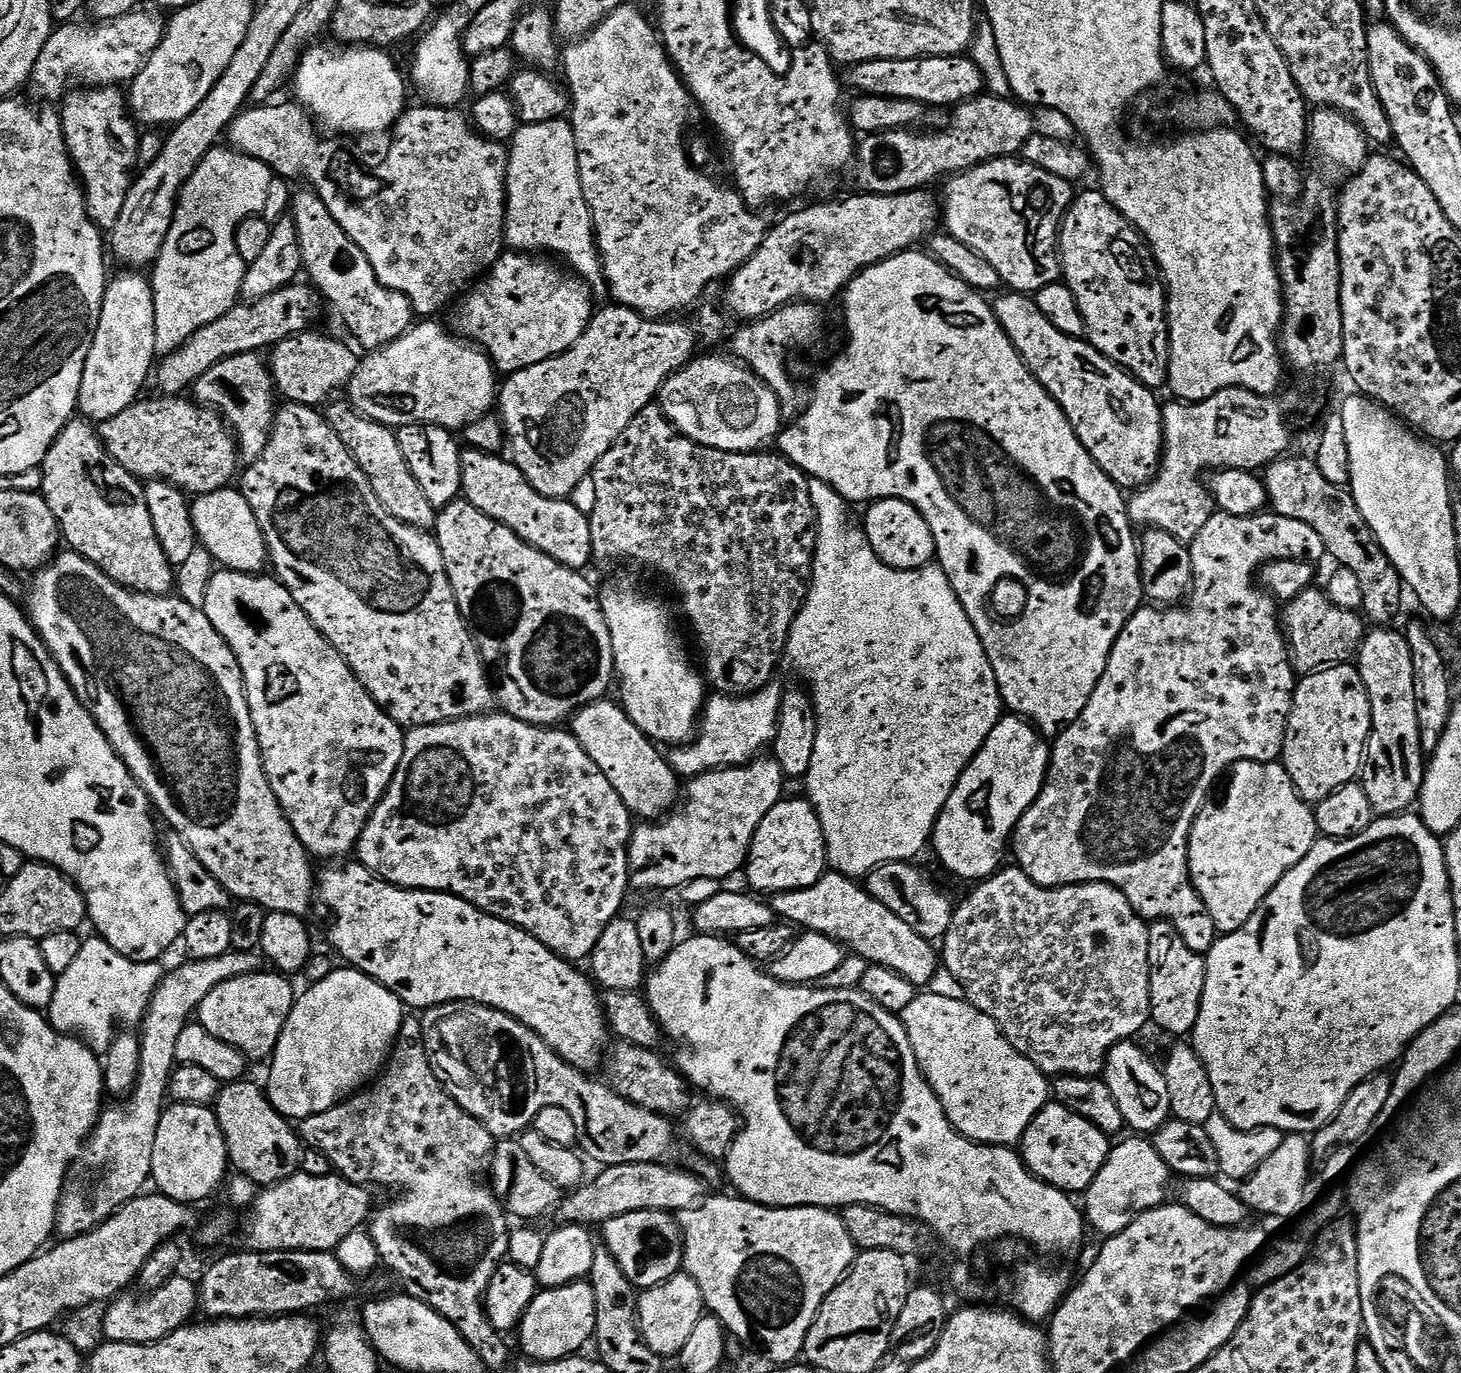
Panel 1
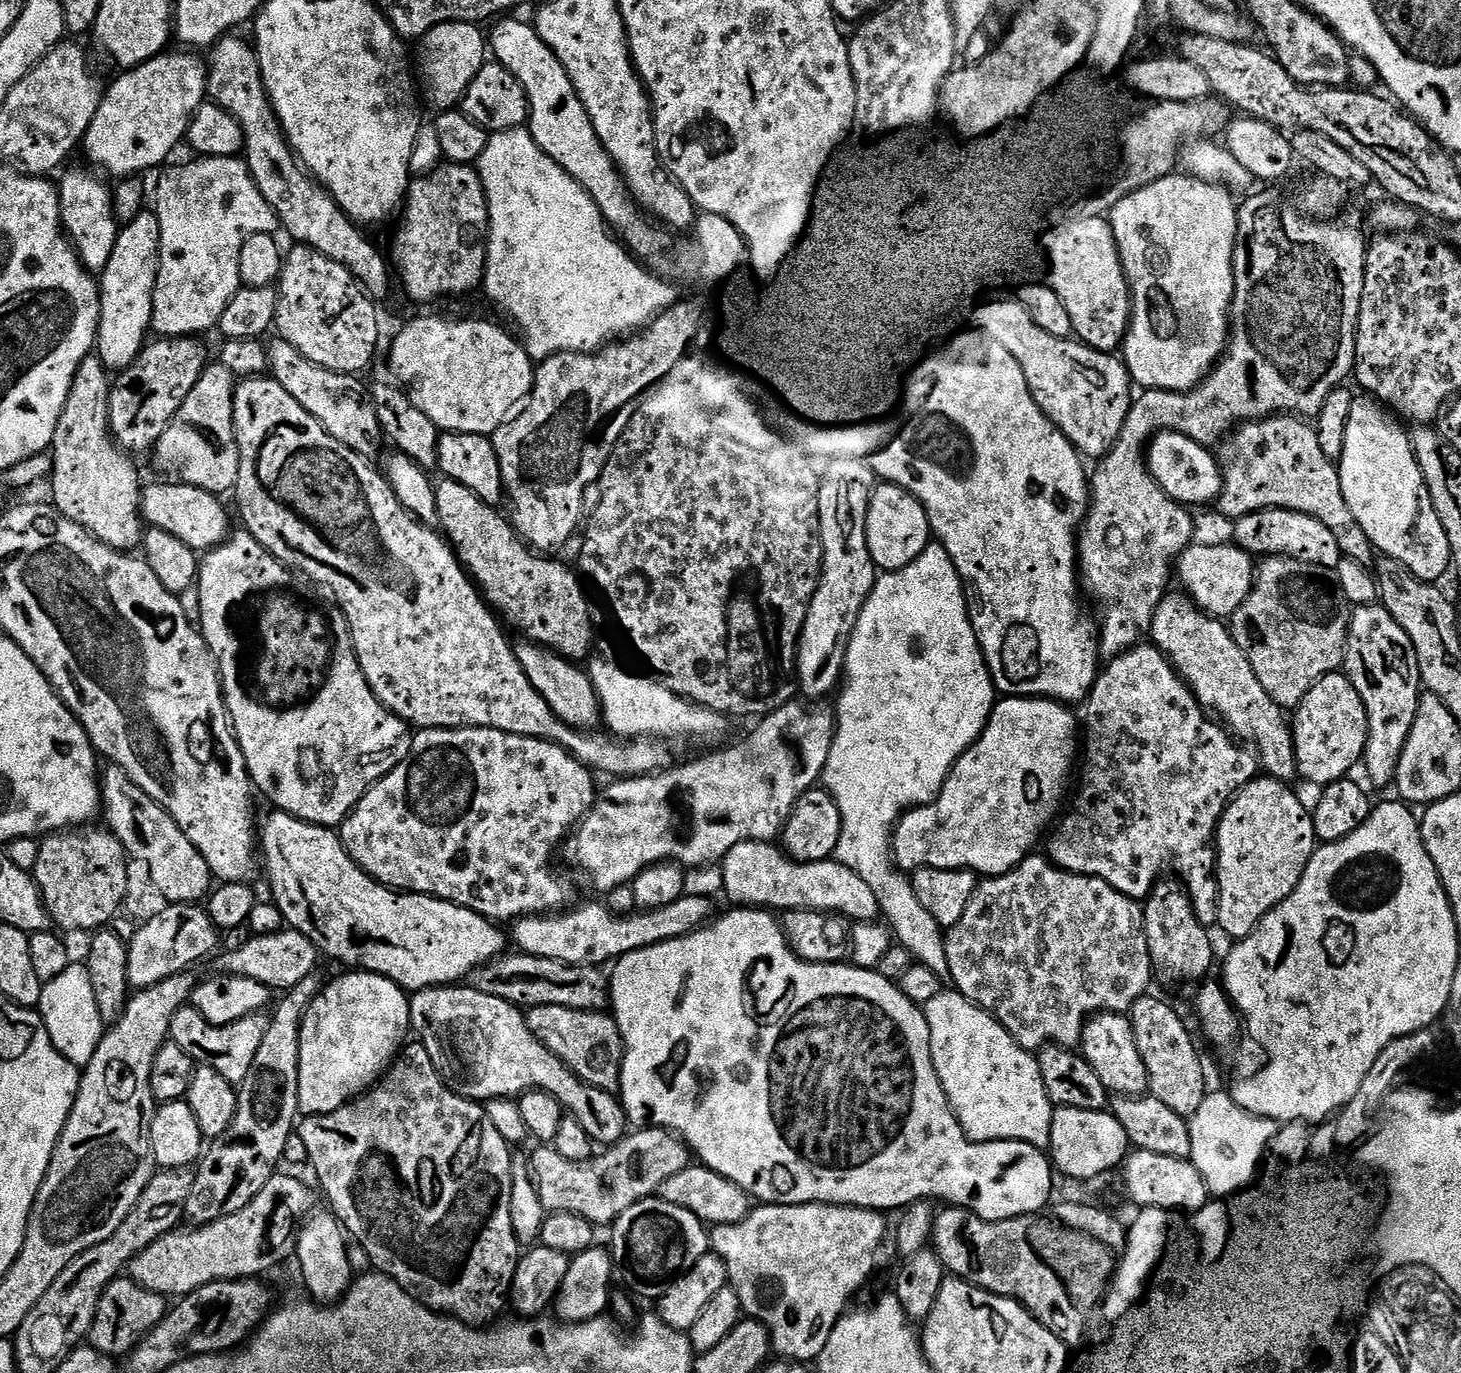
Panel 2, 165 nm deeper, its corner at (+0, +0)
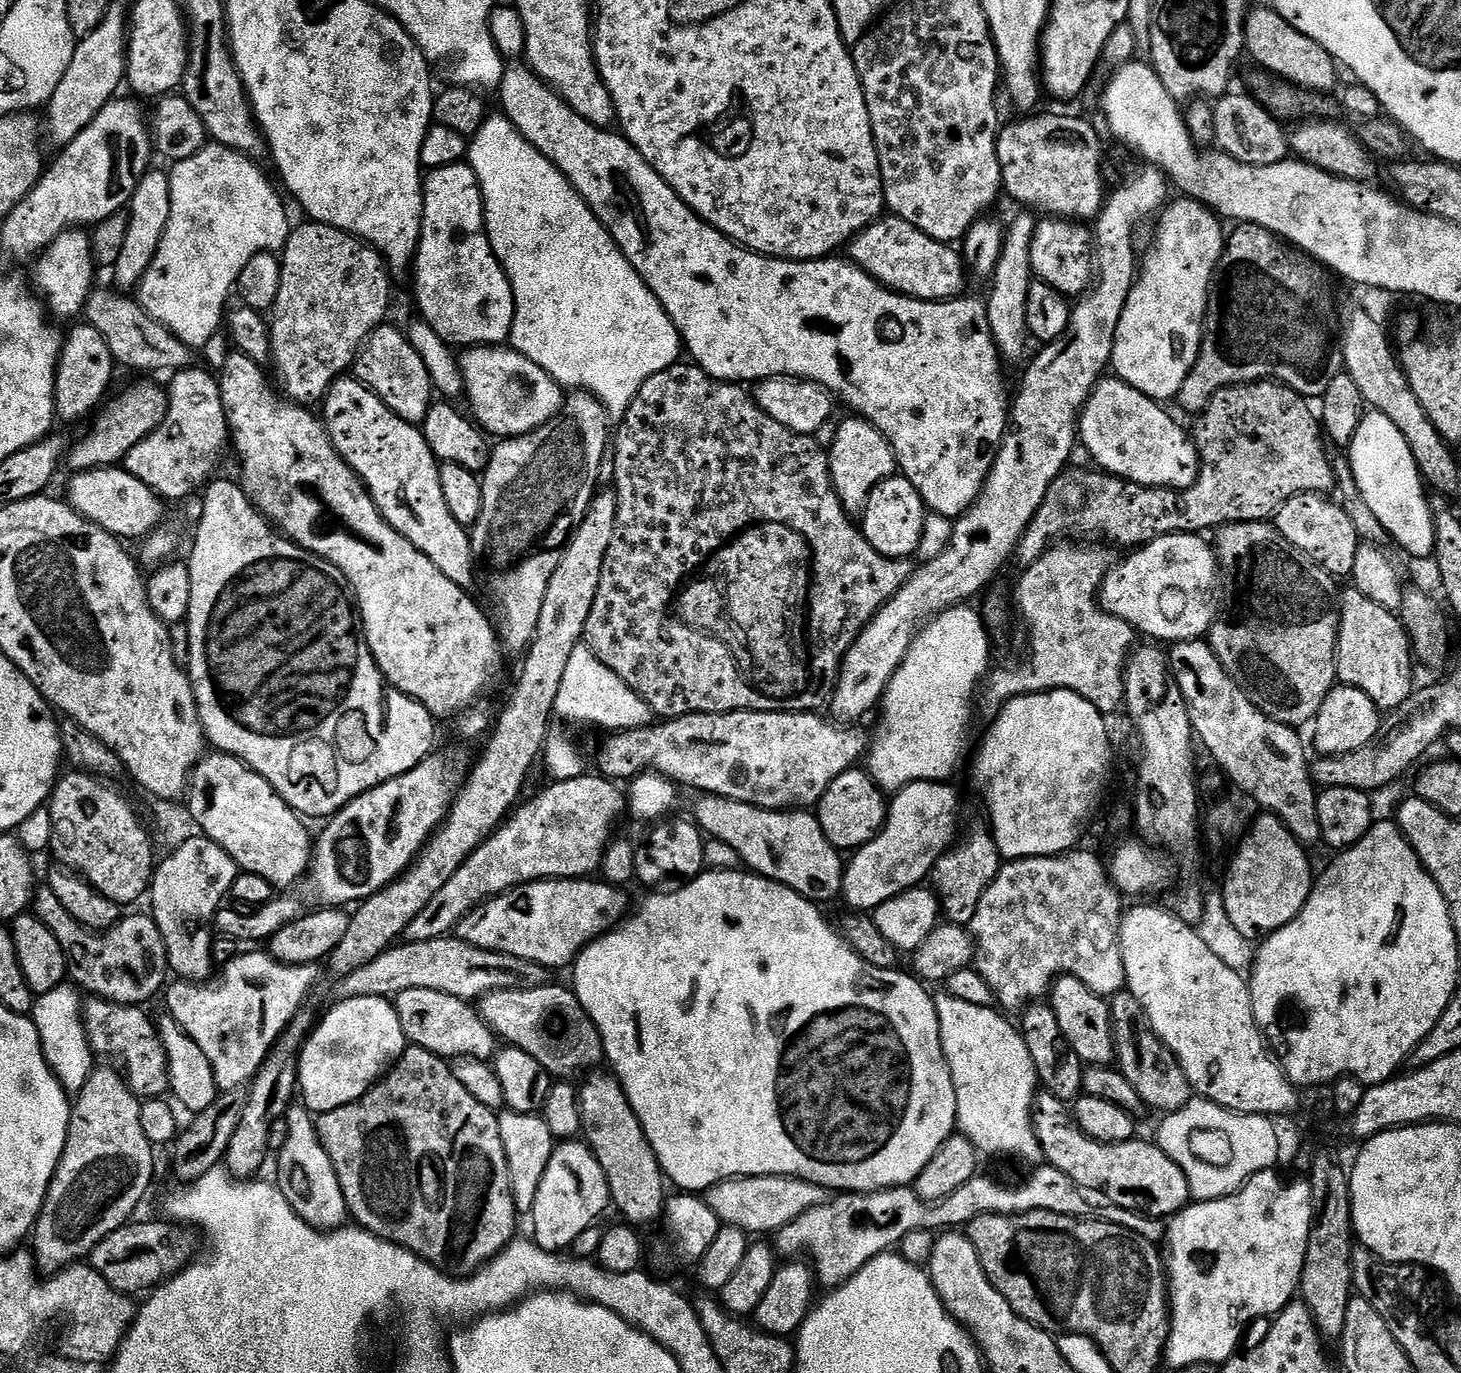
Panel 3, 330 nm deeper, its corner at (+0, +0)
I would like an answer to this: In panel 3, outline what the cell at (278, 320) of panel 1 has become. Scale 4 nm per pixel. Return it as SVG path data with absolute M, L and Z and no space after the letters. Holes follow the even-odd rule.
M136 384L110 404L107 405L108 413L93 426L92 433L67 449L66 464L72 467L73 473L119 465L130 450L134 450L134 446L138 446L164 421L168 413L168 394L156 384Z

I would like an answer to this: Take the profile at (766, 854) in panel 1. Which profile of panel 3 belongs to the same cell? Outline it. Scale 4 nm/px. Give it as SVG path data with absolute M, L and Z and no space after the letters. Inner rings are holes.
M854 767L838 774L818 805L820 825L829 842L837 850L855 850L869 844L884 828L888 820L889 801L882 789L873 782L867 771Z

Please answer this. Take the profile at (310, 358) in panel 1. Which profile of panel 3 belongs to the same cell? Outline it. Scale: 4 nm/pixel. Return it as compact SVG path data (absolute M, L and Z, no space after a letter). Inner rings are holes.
M120 292L97 293L98 318L96 325L99 332L106 338L110 346L112 359L121 367L136 370L170 370L177 372L191 367L194 363L193 349L185 346L181 340L173 335L168 328L162 326L157 320L150 318L135 299L128 299Z

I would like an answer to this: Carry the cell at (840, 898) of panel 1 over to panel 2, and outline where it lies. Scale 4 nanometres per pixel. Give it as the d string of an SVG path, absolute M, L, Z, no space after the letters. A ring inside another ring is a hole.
M766 840L738 842L722 861L723 891L740 906L765 910L815 909L825 914L849 916L852 922L872 922L881 915L876 895L852 868L835 859L801 862L792 859L783 847Z

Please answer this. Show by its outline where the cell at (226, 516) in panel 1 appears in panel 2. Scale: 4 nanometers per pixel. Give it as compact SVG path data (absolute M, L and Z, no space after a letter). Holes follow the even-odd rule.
M168 483L172 484L152 484L143 489L140 515L151 527L166 530L197 550L211 550L229 539L228 512L221 497L189 484Z

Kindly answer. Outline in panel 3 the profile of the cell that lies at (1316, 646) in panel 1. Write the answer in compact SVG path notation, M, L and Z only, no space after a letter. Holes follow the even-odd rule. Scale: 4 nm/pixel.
M1248 520L1245 524L1225 524L1218 536L1220 541L1215 541L1214 547L1220 562L1223 608L1210 629L1214 654L1258 710L1283 724L1311 725L1330 690L1338 684L1336 643L1340 637L1340 600L1338 592L1336 596L1337 577L1298 550L1298 546L1286 542L1271 523Z

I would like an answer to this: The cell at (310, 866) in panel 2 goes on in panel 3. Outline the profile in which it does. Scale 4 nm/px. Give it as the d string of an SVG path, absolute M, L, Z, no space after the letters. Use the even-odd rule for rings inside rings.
M218 751L201 756L188 777L186 805L190 814L199 820L204 835L226 850L240 872L258 874L258 878L266 878L276 890L291 889L304 879L314 851L314 836L308 833L304 825L307 823L278 795L274 786L266 782L266 778L259 776L238 757Z

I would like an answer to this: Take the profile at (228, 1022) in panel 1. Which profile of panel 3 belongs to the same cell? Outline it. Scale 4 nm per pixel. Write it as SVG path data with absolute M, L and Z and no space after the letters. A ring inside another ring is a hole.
M207 836L192 838L173 849L170 856L155 867L152 883L148 891L148 899L152 902L150 915L162 934L164 948L167 951L169 971L185 981L206 982L216 968L212 959L212 943L214 934L211 928L216 913L223 905L224 898L231 893L233 882L239 876L239 868L226 850L218 846Z

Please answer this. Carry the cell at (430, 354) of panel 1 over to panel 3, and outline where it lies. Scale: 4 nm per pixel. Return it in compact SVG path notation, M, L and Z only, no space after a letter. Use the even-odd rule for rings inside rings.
M511 346L469 348L459 357L459 362L467 395L472 395L471 415L475 423L493 437L525 436L550 422L564 407L565 389L552 380L546 370Z

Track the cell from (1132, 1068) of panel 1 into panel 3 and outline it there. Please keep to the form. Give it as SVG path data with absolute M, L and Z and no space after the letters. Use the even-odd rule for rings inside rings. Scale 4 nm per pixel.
M1062 976L1052 986L1050 1003L1052 1009L1056 1011L1058 1026L1062 1026L1062 1034L1066 1038L1066 1042L1070 1042L1074 1054L1078 1054L1078 1058L1083 1060L1085 1065L1108 1066L1115 1061L1116 1037L1112 1034L1112 1013L1110 1011L1109 1001L1105 997L1098 995L1096 992L1092 992L1078 978Z

